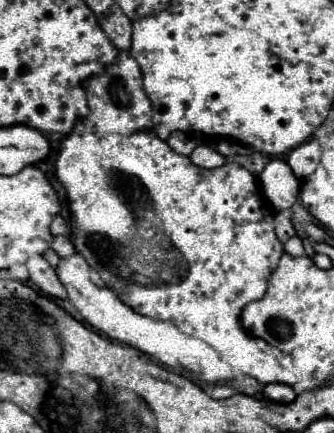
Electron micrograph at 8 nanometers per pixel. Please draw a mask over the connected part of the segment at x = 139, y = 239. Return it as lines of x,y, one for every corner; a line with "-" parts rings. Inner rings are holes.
79,117
75,127
59,143
59,151
57,151
57,159
55,159
55,177
67,191
67,203
69,203
69,211
71,211
71,217
75,223
75,229
71,229
71,241
75,245
75,251
81,253
85,257
85,261
93,269
99,271
105,285
109,289
113,289
115,293
119,293
119,299
125,305
129,305
133,311
137,311
141,315
175,323
185,335
197,337
197,339
205,341
207,345
211,345
231,365
231,369
251,375
265,385
267,383
285,383
285,385
293,387
297,383
297,379
293,375
293,359
287,353
281,353
281,349
269,345
267,341
261,341
259,337
249,335
241,327
241,321
239,321
241,309
247,303
263,297
263,293
267,289
267,279
275,271
275,267
285,251
283,243
277,239
277,235
273,231
273,209
271,209
269,201
265,201
265,195
261,193
261,185
255,175
251,175
245,167
241,167
237,163
225,163
217,169
201,169
201,167
193,165
193,161
187,155
175,153
167,141
163,141
155,135
153,129
141,129
131,135
113,135
113,133
103,135
97,131
97,127
91,121

